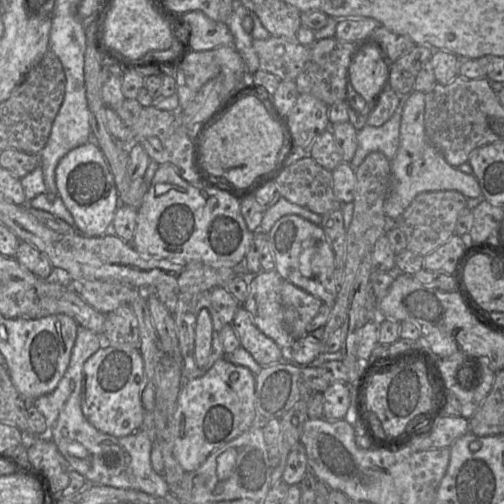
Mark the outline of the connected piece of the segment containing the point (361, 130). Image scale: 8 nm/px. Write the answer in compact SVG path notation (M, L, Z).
M402 102L394 115L381 126L363 125L357 128L358 147L351 161L356 168L371 152L380 152L388 160L396 155L400 142Z

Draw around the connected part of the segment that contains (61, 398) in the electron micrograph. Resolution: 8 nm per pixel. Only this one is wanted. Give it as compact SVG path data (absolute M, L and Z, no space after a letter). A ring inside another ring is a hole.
M72 361L69 363L67 371L53 392L41 396L31 402L31 404L37 408L39 412L41 412L46 418L47 431L37 436L40 439L52 440L57 445L59 451L68 461L70 466L82 476L84 476L88 482L91 482L95 485L132 489L153 497L166 497L170 493L169 487L166 481L153 469L151 464L153 433L140 430L127 436L116 437L96 429L85 417L82 410L84 391L84 364L82 364L81 379L79 383L76 384L71 376L71 372L69 372L71 363Z

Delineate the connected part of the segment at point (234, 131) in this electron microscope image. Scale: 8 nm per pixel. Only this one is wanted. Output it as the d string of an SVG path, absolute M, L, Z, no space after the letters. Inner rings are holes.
M249 96L237 102L227 114L211 126L203 135L201 144L201 163L205 170L215 177L225 177L236 186L251 188L262 178L275 174L281 164L293 151L290 131L285 132L281 124L267 111L260 97Z

